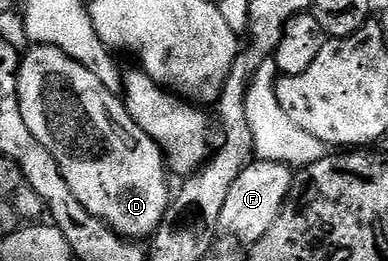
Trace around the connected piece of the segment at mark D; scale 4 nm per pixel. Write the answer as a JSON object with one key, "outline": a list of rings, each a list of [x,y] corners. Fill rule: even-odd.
{"outline":[[[33,44],[31,48],[28,54],[23,54],[20,74],[16,76],[20,110],[22,119],[26,119],[26,127],[30,127],[34,139],[38,139],[54,163],[58,163],[58,171],[62,171],[66,187],[70,187],[74,199],[78,199],[78,203],[82,203],[90,215],[106,223],[118,236],[133,243],[151,238],[159,232],[168,217],[170,204],[170,173],[163,153],[134,123],[123,100],[110,92],[102,79],[94,75],[94,71],[86,71],[82,63],[70,59],[53,45]]]}

